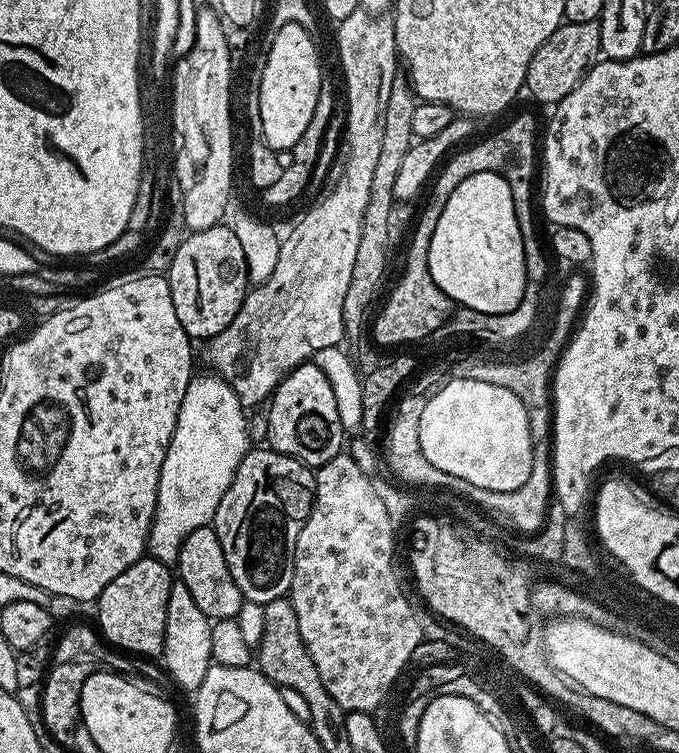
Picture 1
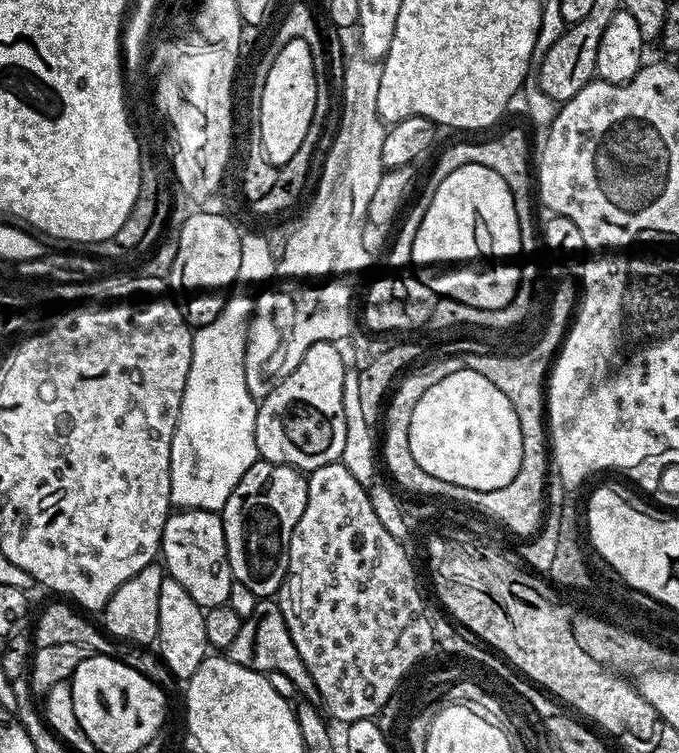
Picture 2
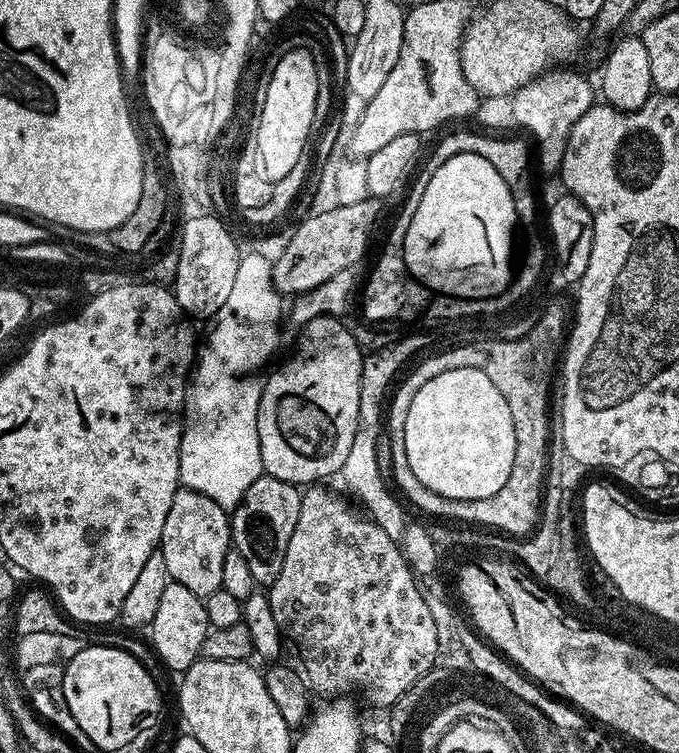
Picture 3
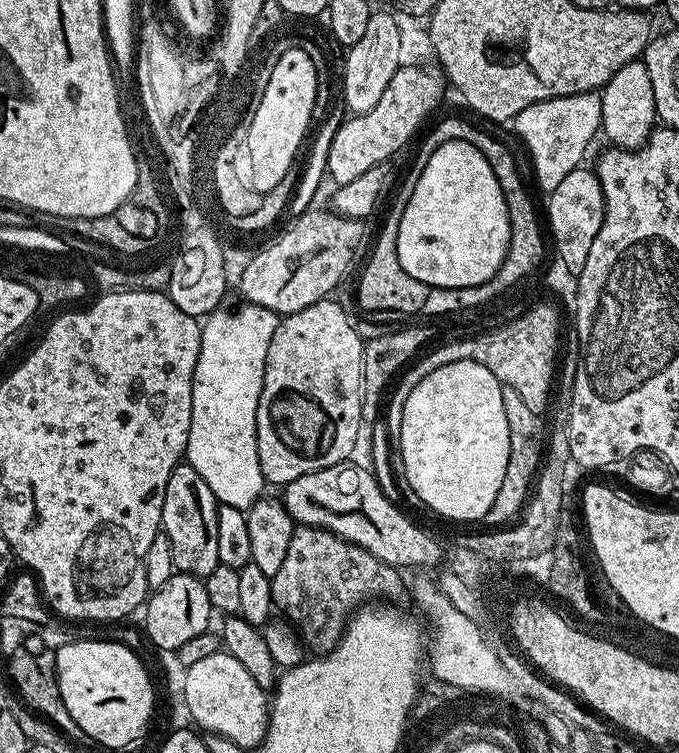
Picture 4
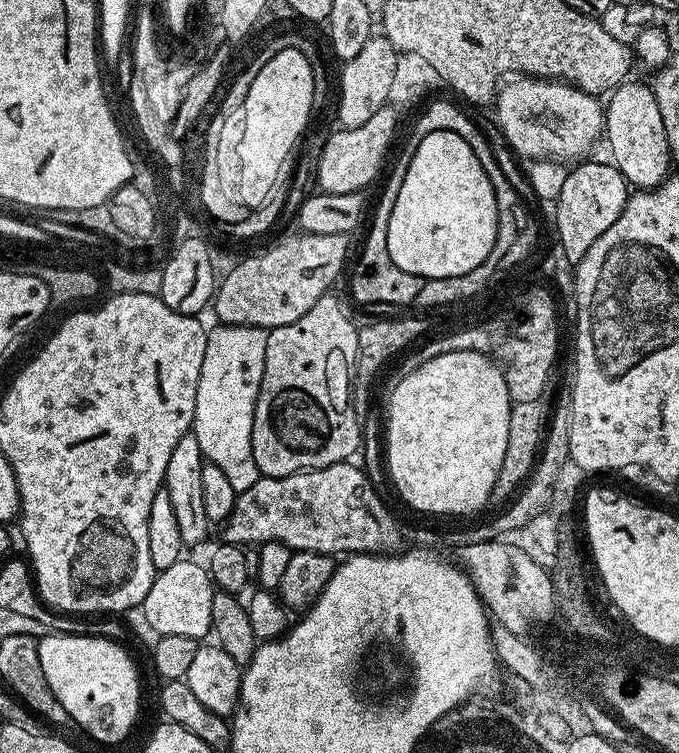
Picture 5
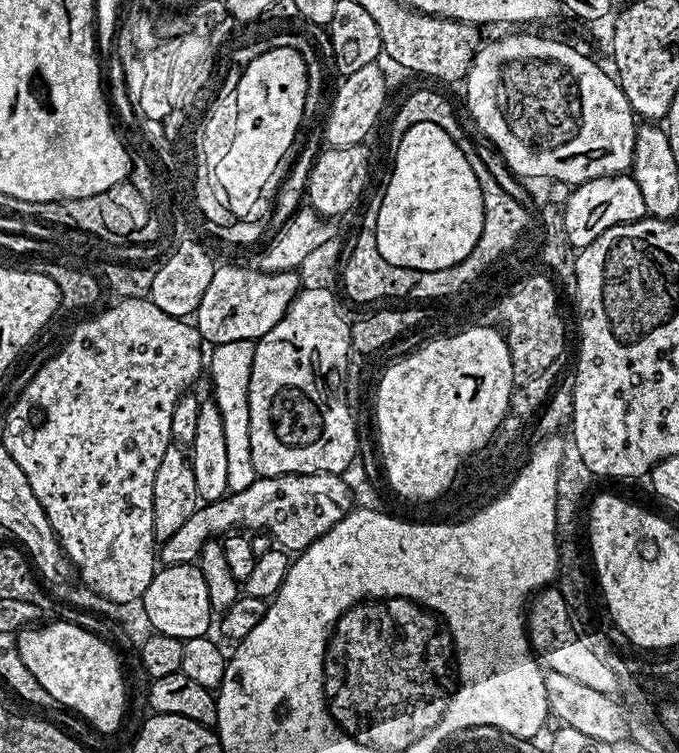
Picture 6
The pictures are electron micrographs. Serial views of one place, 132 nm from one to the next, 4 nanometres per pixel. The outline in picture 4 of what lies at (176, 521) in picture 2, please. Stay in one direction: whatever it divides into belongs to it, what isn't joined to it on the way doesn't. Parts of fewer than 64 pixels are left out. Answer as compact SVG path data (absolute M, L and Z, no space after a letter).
M186 462L176 465L166 484L161 527L170 538L174 564L179 573L204 579L220 564L218 558L218 505L202 474Z

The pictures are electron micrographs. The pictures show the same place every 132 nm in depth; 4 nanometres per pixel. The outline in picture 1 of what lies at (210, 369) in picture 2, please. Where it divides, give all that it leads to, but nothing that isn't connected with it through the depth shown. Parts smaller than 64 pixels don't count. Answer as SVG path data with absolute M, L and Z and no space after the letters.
M211 386L212 388L196 388L193 387L189 391L188 395L184 397L184 400L180 404L178 410L178 422L174 422L174 434L170 438L170 446L166 450L166 458L162 458L162 466L158 470L158 478L156 479L156 489L154 490L154 502L150 508L150 518L146 526L144 527L144 534L141 537L141 547L143 555L153 556L162 561L167 568L177 570L181 565L181 553L185 541L188 537L193 535L195 531L202 527L209 527L212 523L212 515L214 514L214 506L218 502L218 498L222 494L222 490L226 486L226 482L232 478L233 472L236 469L236 465L241 459L242 453L245 451L246 445L246 416L244 418L241 405L236 403L234 397L227 391L227 389L219 386Z

